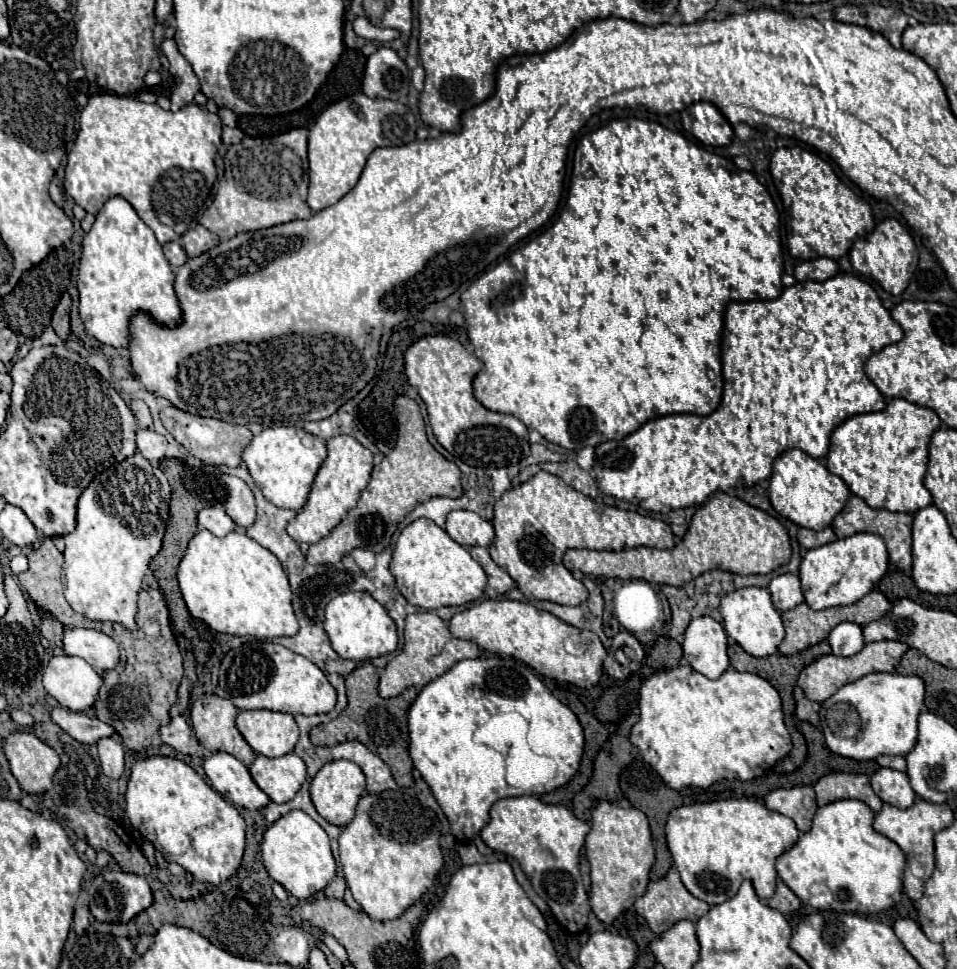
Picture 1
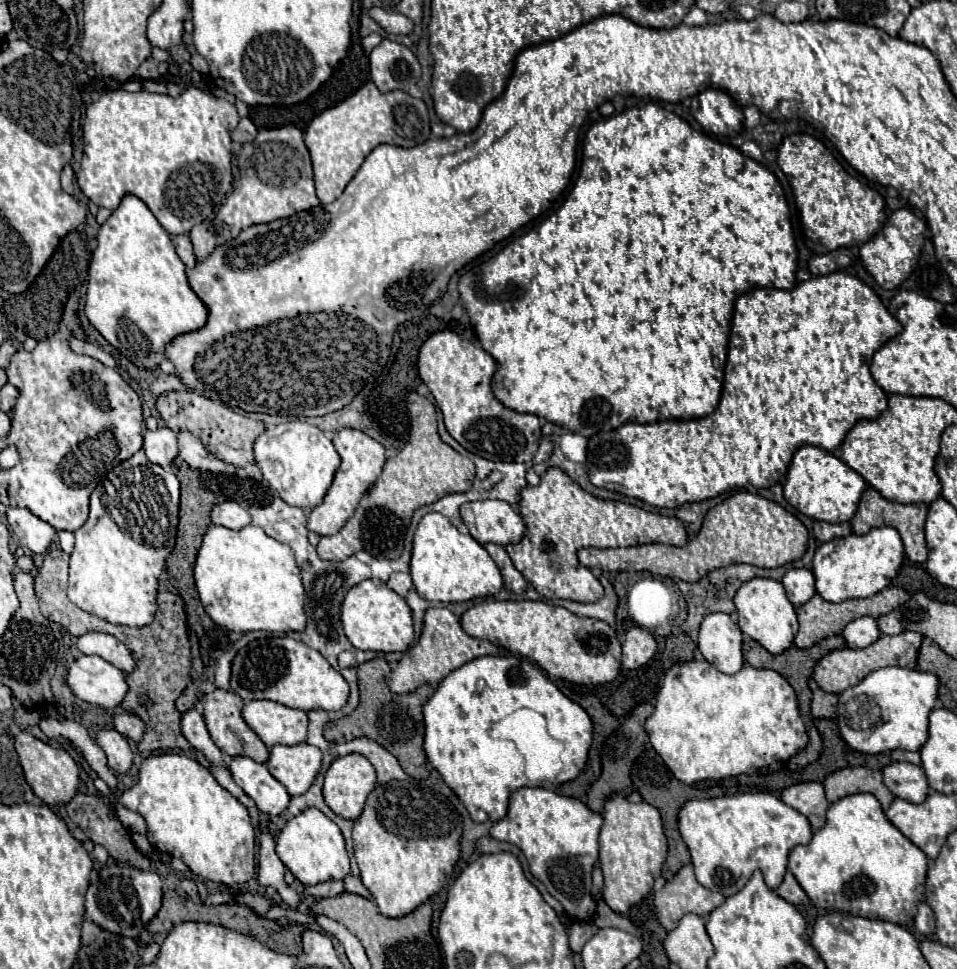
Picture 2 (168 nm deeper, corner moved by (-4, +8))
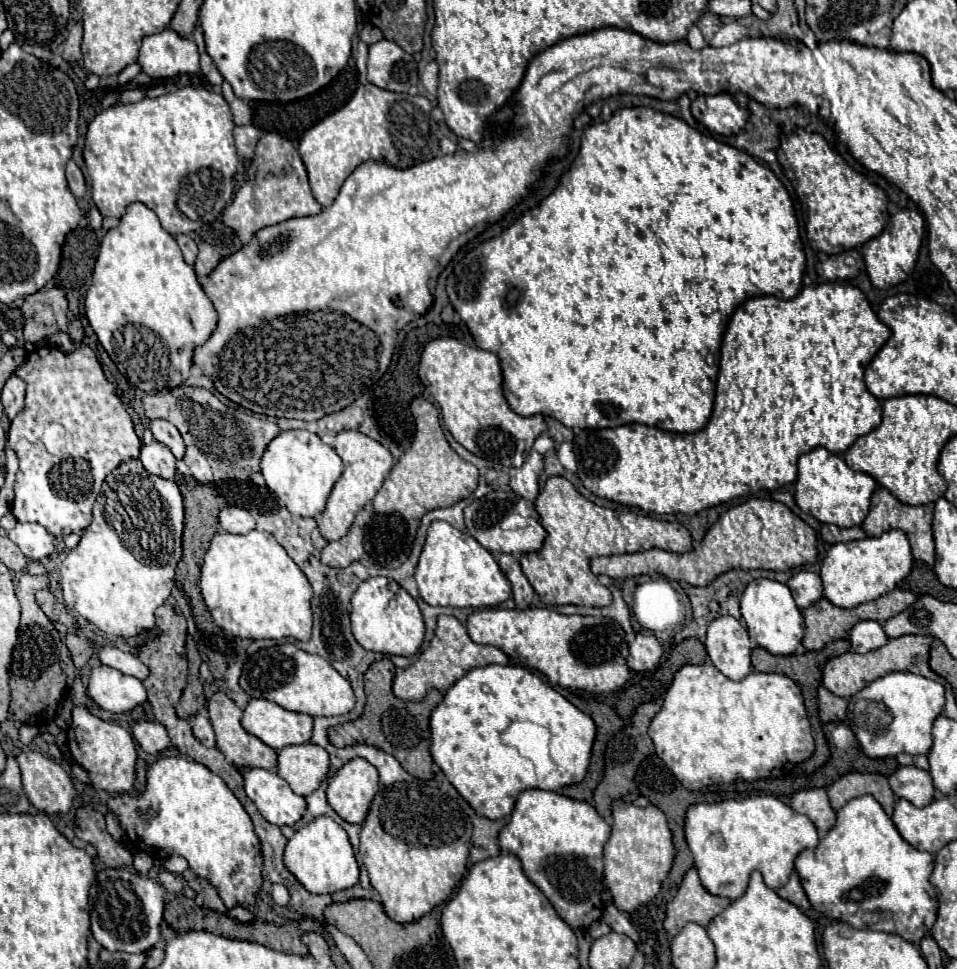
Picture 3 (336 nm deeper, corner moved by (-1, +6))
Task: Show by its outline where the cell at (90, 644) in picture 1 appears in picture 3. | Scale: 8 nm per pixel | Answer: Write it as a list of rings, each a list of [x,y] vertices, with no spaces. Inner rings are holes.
[[[105,647],[99,651],[99,659],[103,665],[107,667],[113,667],[113,669],[119,669],[121,673],[125,675],[133,675],[137,679],[145,679],[149,675],[149,669],[131,653],[125,653],[117,647]]]

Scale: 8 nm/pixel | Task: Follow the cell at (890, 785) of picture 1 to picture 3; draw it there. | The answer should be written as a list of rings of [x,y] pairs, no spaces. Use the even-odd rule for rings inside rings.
[[[915,765],[899,767],[889,777],[889,785],[897,797],[911,801],[915,807],[925,807],[935,797],[935,787],[929,771],[923,771]]]

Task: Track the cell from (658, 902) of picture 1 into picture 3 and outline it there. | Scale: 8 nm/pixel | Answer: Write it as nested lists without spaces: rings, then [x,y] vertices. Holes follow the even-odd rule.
[[[689,869],[677,895],[667,905],[667,917],[665,917],[665,931],[675,937],[685,923],[693,921],[699,925],[707,925],[715,915],[719,915],[723,909],[729,907],[729,899],[711,895],[699,881],[699,875],[695,869]]]

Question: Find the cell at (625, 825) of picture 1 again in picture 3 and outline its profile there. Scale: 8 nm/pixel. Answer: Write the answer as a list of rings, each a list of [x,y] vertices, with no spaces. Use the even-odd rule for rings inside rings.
[[[621,801],[613,803],[613,831],[603,851],[605,859],[605,883],[613,895],[617,909],[635,911],[639,905],[651,901],[661,891],[661,883],[667,879],[675,847],[671,841],[671,831],[667,817],[655,805],[635,807]]]

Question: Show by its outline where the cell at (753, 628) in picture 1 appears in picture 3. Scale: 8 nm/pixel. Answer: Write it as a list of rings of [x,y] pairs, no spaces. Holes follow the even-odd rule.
[[[771,579],[751,581],[741,595],[741,615],[745,619],[749,637],[773,655],[793,655],[805,635],[805,621],[787,585]]]

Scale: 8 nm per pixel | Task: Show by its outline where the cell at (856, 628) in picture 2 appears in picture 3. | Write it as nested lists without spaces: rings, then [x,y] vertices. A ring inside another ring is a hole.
[[[863,621],[851,629],[849,641],[855,653],[869,653],[883,647],[889,641],[889,637],[877,621]]]

